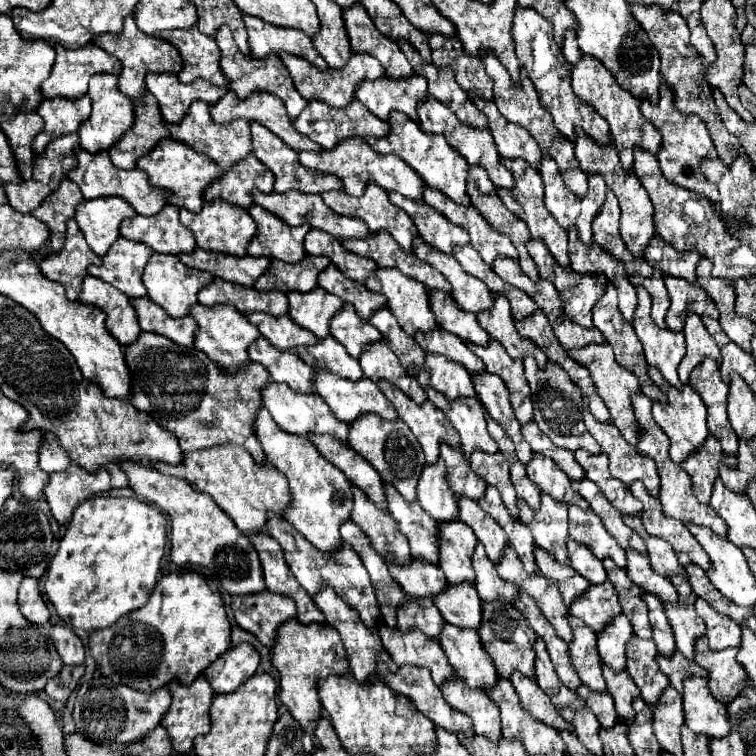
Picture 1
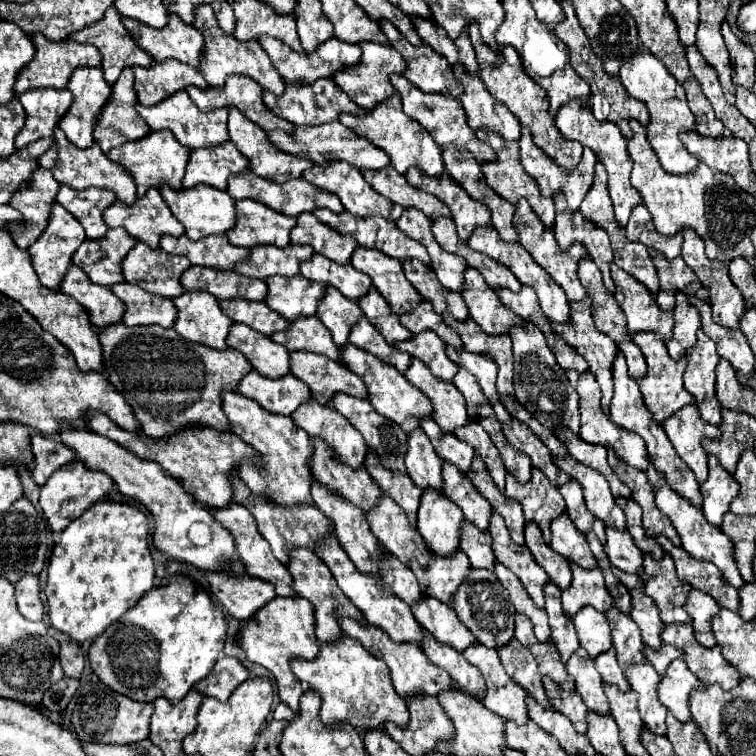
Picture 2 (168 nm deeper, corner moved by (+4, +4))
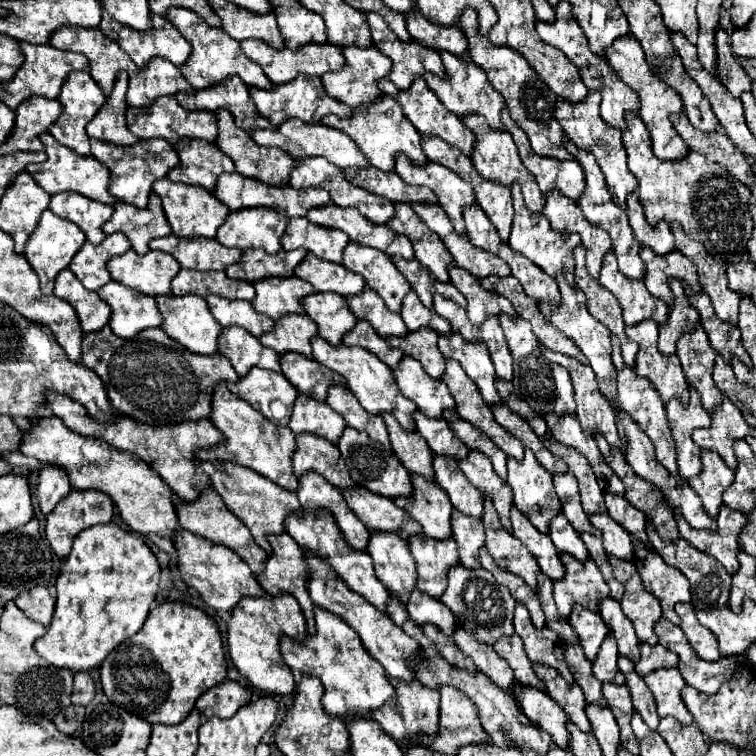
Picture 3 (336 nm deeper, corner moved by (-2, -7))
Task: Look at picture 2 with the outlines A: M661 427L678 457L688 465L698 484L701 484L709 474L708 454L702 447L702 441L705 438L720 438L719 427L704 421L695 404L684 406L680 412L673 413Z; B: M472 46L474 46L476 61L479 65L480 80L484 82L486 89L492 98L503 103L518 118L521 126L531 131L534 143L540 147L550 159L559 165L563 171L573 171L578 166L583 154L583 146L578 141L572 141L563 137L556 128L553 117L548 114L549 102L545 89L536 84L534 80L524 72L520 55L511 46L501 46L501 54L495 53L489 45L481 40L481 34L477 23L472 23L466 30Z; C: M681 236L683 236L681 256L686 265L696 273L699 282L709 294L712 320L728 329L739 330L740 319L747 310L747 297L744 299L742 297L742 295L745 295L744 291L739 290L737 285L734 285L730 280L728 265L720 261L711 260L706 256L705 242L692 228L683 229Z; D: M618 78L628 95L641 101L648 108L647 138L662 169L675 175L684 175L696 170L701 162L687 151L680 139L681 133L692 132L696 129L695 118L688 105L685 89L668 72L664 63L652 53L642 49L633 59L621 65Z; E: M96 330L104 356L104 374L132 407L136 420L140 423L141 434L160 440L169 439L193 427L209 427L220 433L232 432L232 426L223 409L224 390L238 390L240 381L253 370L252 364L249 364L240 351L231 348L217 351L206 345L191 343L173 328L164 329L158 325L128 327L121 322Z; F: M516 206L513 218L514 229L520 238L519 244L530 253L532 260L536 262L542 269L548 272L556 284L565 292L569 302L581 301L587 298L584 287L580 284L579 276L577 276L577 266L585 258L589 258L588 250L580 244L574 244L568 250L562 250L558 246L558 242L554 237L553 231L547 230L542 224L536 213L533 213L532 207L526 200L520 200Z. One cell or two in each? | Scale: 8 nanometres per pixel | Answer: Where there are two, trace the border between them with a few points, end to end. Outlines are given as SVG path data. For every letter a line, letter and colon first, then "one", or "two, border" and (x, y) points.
A: one
B: one
C: one
D: one
E: one
F: one

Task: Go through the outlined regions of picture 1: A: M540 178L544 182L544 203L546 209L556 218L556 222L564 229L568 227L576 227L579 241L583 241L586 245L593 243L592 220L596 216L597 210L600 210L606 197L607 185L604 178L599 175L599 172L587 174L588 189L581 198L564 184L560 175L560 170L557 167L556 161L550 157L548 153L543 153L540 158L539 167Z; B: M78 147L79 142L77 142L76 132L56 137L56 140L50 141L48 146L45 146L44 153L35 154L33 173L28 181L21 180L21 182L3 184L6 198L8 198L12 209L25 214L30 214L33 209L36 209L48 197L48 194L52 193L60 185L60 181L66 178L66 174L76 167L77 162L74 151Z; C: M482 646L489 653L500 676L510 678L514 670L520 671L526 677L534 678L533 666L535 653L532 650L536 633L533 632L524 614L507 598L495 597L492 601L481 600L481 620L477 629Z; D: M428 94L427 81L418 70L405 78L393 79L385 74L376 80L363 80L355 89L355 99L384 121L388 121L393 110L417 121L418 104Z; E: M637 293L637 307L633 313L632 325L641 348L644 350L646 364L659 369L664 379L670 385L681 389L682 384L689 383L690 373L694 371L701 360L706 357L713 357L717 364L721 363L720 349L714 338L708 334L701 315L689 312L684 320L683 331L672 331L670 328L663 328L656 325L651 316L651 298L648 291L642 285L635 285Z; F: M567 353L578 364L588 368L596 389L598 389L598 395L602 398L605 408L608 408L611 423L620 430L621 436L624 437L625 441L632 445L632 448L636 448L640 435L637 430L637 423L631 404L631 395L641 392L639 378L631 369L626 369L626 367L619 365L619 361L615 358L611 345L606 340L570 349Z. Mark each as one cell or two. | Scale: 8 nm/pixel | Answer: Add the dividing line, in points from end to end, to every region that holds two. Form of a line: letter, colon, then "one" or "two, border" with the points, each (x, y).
A: one
B: one
C: one
D: one
E: two, border (683, 331), (684, 353), (676, 369), (677, 376), (682, 383)
F: one

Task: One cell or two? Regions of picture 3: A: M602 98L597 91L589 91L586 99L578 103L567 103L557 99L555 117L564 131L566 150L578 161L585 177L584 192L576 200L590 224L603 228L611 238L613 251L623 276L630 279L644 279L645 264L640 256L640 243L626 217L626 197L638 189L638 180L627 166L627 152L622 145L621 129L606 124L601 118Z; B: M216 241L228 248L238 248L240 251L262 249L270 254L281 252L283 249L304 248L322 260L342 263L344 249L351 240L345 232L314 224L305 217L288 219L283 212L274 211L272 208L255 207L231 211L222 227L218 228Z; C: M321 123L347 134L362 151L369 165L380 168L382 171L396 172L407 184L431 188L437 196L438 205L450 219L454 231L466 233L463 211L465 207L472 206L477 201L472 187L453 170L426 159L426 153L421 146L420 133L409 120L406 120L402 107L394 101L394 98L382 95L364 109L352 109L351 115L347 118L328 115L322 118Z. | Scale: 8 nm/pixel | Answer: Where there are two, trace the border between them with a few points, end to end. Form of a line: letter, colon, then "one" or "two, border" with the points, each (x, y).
A: two, border (565, 139), (569, 139), (578, 147), (589, 151), (593, 155), (611, 198), (624, 209)
B: two, border (289, 219), (280, 239), (282, 249)
C: two, border (428, 161), (418, 166), (403, 154), (399, 154), (394, 159), (393, 170)

